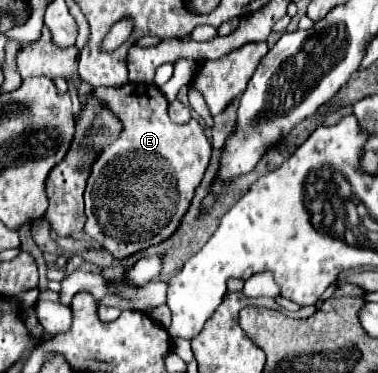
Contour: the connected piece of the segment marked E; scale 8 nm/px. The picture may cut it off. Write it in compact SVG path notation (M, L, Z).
M155 85L97 87L93 95L121 121L123 131L115 143L101 149L91 167L85 187L85 233L105 245L115 259L125 259L179 229L209 165L211 145L195 119L185 125L169 119L167 99Z

